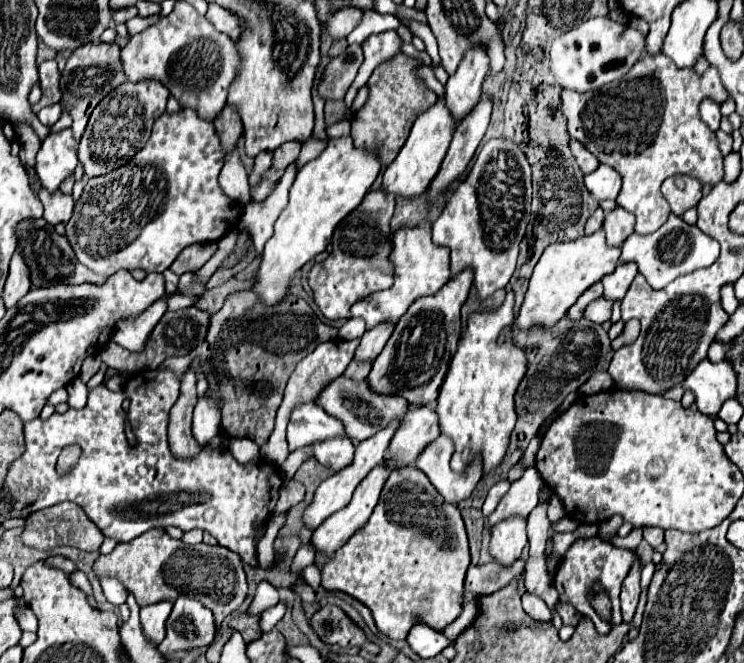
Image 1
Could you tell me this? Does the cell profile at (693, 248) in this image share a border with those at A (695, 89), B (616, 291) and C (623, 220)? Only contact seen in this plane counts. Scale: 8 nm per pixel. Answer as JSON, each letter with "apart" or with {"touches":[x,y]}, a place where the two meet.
{"A":{"touches":[656,230]},"B":{"touches":[632,261]},"C":{"touches":[627,238]}}

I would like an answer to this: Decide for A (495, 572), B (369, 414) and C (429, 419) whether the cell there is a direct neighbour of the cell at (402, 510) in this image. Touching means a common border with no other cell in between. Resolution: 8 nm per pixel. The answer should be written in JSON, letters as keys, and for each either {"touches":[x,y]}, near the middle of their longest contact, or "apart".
{"A":{"touches":[464,580]},"B":"apart","C":{"touches":[403,466]}}

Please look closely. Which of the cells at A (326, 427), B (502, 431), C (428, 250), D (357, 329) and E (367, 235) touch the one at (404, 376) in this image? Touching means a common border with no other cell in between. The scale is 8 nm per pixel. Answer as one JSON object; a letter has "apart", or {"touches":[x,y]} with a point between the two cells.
{"A":"apart","B":{"touches":[448,368]},"C":{"touches":[418,298]},"D":"apart","E":"apart"}

